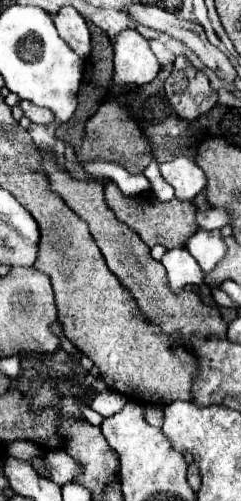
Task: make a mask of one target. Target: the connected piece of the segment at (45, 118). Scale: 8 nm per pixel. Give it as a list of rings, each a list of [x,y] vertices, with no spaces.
[[[22,101],[20,109],[24,111],[24,115],[32,121],[32,123],[44,123],[50,125],[54,121],[54,113],[50,113],[50,109],[46,107],[38,107],[32,101]]]

